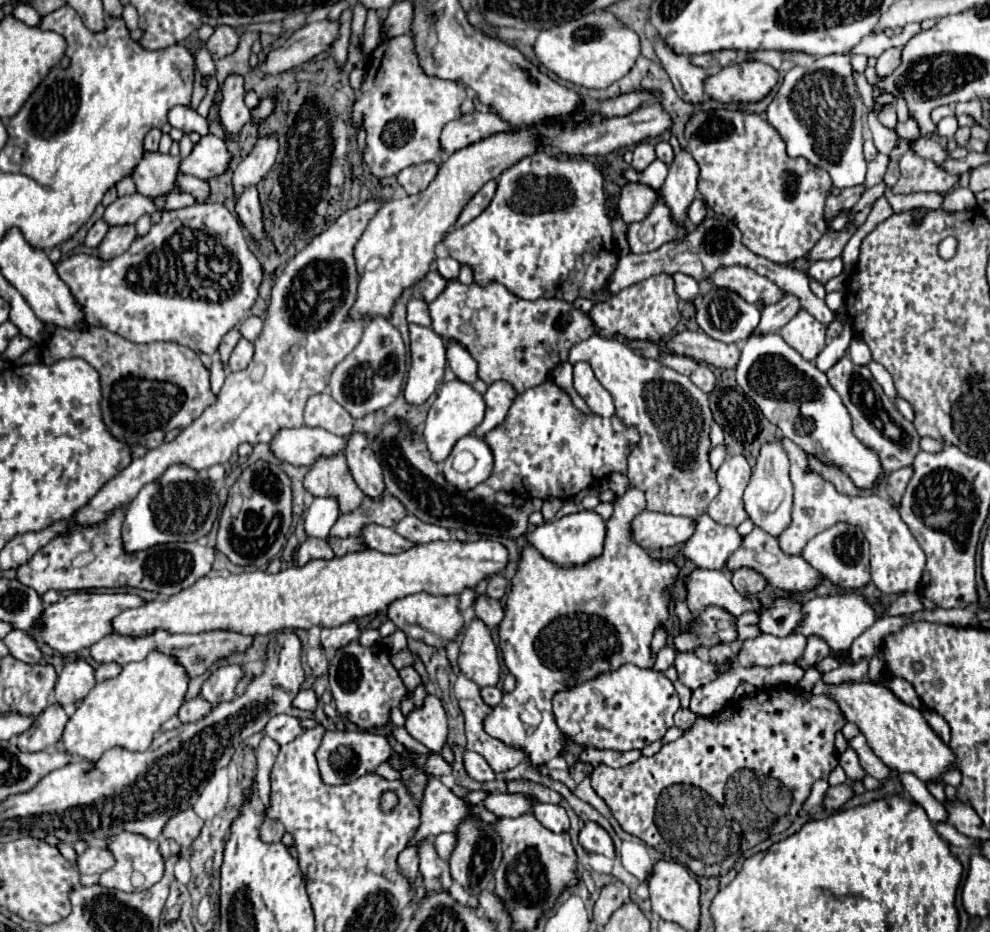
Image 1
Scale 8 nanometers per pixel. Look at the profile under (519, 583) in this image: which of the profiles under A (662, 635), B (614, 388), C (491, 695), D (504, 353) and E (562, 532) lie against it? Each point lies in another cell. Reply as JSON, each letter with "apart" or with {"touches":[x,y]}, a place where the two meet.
{"A":{"touches":[651,640]},"B":{"touches":[643,492]},"C":{"touches":[500,701]},"D":"apart","E":{"touches":[575,565]}}

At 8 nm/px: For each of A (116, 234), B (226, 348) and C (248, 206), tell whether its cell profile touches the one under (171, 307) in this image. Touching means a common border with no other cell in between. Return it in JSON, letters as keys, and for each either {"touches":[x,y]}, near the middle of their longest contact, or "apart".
{"A":{"touches":[120,254]},"B":{"touches":[223,337]},"C":{"touches":[237,217]}}

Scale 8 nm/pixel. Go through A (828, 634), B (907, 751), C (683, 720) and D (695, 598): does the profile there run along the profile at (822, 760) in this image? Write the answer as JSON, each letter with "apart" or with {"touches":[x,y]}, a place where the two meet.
{"A":"apart","B":{"touches":[835,700]},"C":{"touches":[692,724]},"D":"apart"}

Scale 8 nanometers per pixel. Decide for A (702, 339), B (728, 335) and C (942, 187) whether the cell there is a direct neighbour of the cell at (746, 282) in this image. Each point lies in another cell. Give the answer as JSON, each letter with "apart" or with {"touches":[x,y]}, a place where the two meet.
{"A":"apart","B":{"touches":[736,293]},"C":"apart"}

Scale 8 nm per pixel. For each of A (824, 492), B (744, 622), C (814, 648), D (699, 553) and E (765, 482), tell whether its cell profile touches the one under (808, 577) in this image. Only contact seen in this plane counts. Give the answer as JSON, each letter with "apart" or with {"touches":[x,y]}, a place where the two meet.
{"A":{"touches":[783,551]},"B":"apart","C":"apart","D":{"touches":[733,553]},"E":{"touches":[766,531]}}

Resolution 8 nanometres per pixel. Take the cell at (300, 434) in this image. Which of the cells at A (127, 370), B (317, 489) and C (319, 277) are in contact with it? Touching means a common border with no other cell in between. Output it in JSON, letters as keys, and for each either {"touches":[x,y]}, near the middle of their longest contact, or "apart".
{"A":"apart","B":{"touches":[326,455]},"C":{"touches":[284,427]}}

